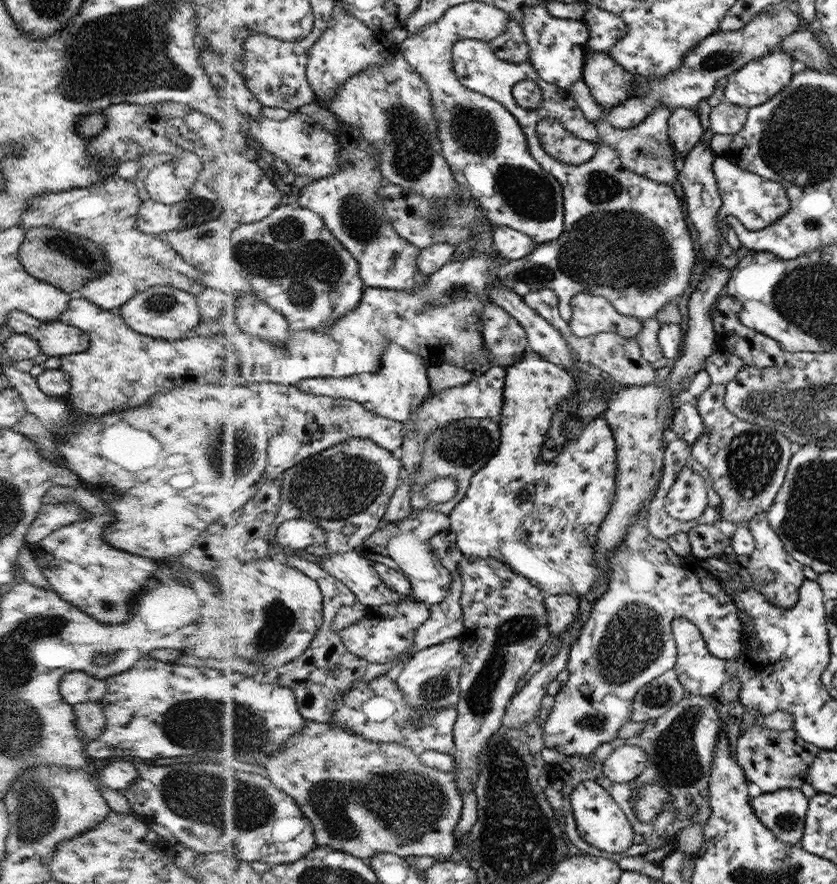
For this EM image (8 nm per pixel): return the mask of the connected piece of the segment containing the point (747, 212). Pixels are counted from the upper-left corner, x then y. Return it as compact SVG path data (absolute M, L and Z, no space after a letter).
M718 155L715 159L714 173L718 193L722 199L716 216L716 225L722 229L726 226L723 221L730 215L736 217L748 230L762 230L776 222L790 208L791 204L786 189L781 184L773 180L766 180L759 174L742 170L722 156Z

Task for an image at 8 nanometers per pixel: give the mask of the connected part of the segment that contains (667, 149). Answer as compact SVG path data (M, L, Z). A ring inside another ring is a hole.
M656 107L646 120L632 128L617 129L606 119L596 122L596 126L598 127L599 137L608 146L616 150L628 170L644 175L654 182L671 185L680 177L679 164L683 159L682 156L675 154L674 143L672 143L669 135L668 122L671 113L672 109L668 107Z

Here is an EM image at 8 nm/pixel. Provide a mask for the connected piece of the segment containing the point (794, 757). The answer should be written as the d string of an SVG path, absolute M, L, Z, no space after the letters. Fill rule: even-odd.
M756 724L739 737L734 753L739 765L747 772L748 781L756 784L762 793L768 794L791 785L800 789L806 783L809 766L821 750L819 746L798 736L793 728L785 731L770 730Z

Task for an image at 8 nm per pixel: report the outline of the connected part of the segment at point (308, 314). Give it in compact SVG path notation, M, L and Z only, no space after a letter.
M298 204L283 205L260 222L241 224L229 238L230 246L219 258L224 275L239 276L245 281L243 286L251 289L259 300L288 318L292 331L330 332L340 318L352 314L364 302L367 286L359 259L336 238L324 217L314 210Z

